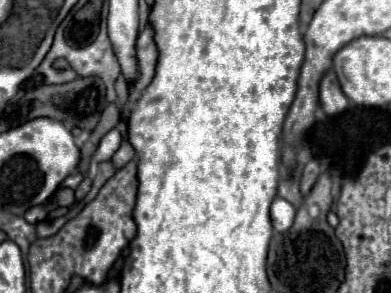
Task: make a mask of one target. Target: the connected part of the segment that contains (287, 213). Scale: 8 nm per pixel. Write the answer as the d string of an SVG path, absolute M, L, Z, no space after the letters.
M276 198L272 202L272 208L270 208L270 216L272 216L272 226L274 230L278 232L286 232L292 222L294 222L294 216L296 216L296 208L284 200L284 198Z

